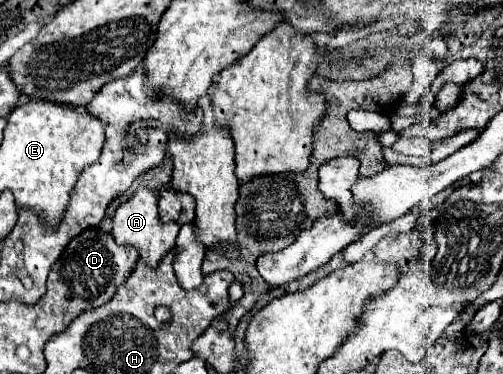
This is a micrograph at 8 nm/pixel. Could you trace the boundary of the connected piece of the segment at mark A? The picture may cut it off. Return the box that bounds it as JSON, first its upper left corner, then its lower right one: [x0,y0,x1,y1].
[111,190,179,266]

